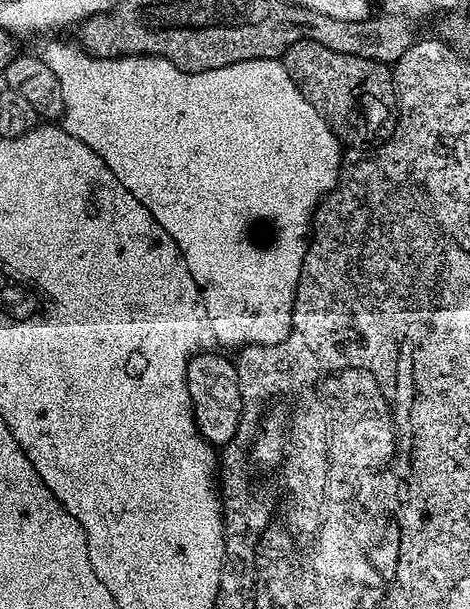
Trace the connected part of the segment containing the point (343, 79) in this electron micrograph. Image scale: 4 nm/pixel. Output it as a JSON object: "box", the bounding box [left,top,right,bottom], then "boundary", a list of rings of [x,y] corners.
{"box":[282,41,389,143],"boundary":[[[313,41],[294,43],[285,51],[282,60],[290,79],[294,79],[298,91],[302,91],[302,95],[312,104],[314,111],[318,111],[318,115],[322,115],[322,119],[326,119],[326,123],[335,131],[336,138],[342,143],[348,138],[348,129],[346,129],[344,123],[346,123],[346,117],[348,117],[348,107],[354,101],[354,95],[358,93],[358,83],[360,83],[360,87],[366,85],[366,83],[370,85],[370,79],[374,83],[376,75],[384,75],[384,79],[386,79],[386,71],[389,69],[389,66],[383,65],[380,61],[362,59],[358,55],[335,53],[330,51],[330,47],[322,47],[322,43],[314,43]]]}

